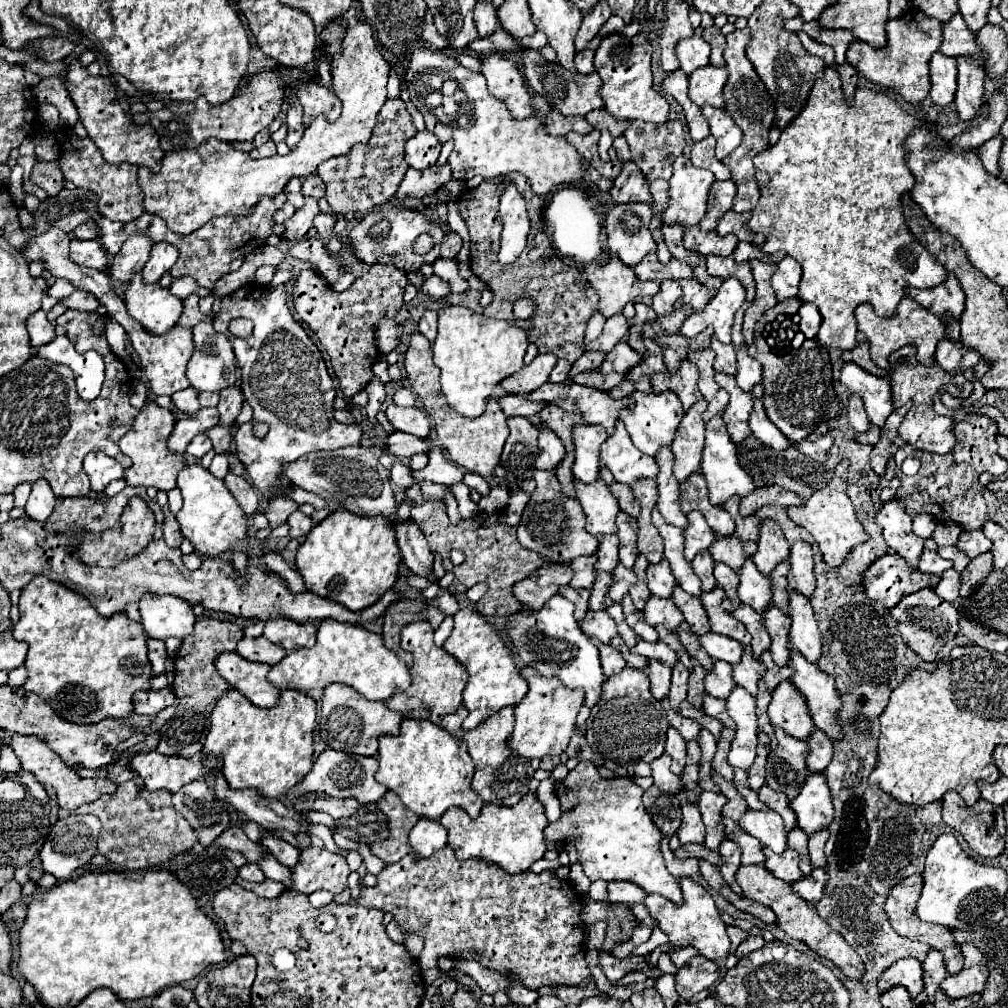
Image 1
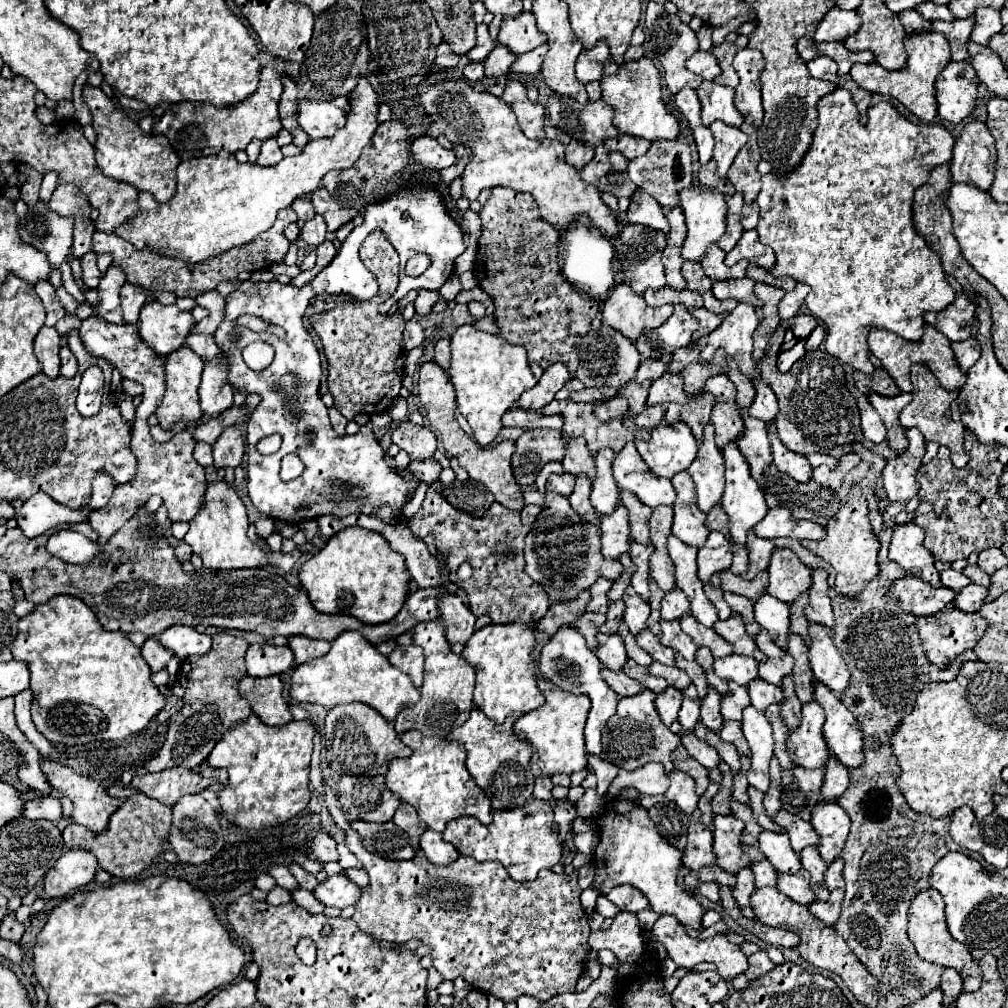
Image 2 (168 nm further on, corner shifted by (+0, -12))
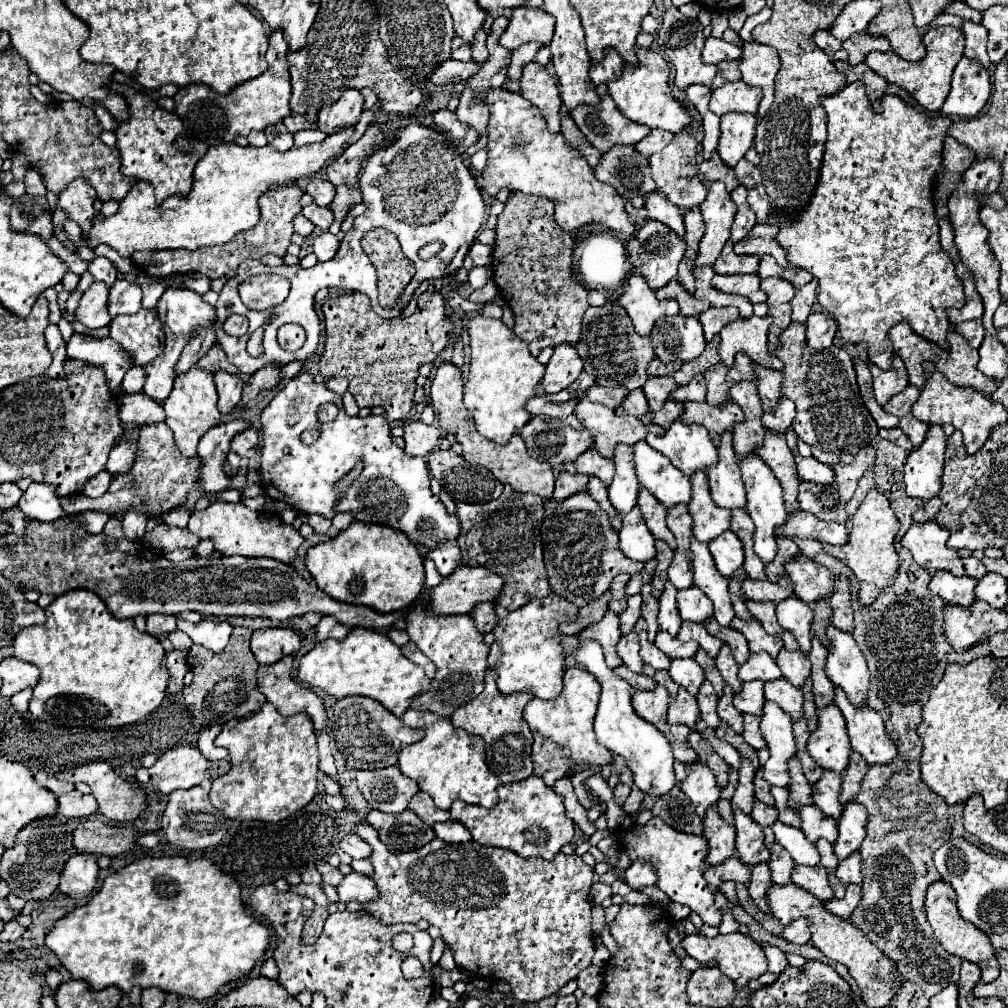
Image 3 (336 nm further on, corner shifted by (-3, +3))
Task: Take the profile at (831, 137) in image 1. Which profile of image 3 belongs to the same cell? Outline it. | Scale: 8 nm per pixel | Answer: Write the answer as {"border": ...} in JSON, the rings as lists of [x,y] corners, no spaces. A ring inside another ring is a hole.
{"border":[[[852,82],[848,84],[842,92],[834,94],[834,96],[824,96],[820,98],[822,108],[828,114],[828,140],[826,140],[826,152],[824,152],[824,162],[822,162],[822,170],[820,170],[820,184],[808,204],[808,208],[804,208],[804,212],[792,222],[792,224],[780,224],[780,232],[778,232],[778,240],[780,246],[786,248],[788,252],[788,262],[796,268],[804,268],[808,270],[816,280],[818,280],[818,302],[822,304],[824,312],[828,312],[836,322],[838,322],[838,338],[860,344],[866,342],[868,344],[868,352],[870,352],[870,362],[874,362],[878,368],[882,370],[890,370],[892,368],[892,356],[894,356],[894,348],[892,342],[888,338],[888,332],[892,326],[896,326],[898,322],[908,322],[910,328],[926,338],[932,340],[934,344],[938,344],[940,348],[948,348],[948,332],[950,332],[950,320],[946,310],[948,308],[962,308],[966,298],[964,298],[964,288],[962,282],[958,280],[956,272],[954,272],[954,264],[948,256],[948,252],[942,250],[940,246],[940,238],[938,238],[938,220],[936,220],[936,212],[934,212],[934,196],[932,196],[932,188],[934,188],[934,180],[936,174],[942,170],[942,140],[948,134],[948,126],[952,124],[950,118],[944,116],[926,116],[924,112],[914,110],[912,106],[908,106],[906,102],[902,102],[898,96],[884,96],[882,100],[882,114],[876,114],[870,106],[870,100],[866,96],[864,90],[864,82]]]}

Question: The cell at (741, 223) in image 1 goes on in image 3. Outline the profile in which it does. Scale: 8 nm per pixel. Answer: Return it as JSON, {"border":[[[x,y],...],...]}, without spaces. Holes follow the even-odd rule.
{"border":[[[756,224],[756,228],[752,228],[752,232],[744,240],[734,244],[734,252],[736,254],[756,254],[756,256],[770,254],[778,260],[780,266],[788,268],[790,264],[786,260],[786,252],[778,244],[776,234],[778,234],[776,224]]]}

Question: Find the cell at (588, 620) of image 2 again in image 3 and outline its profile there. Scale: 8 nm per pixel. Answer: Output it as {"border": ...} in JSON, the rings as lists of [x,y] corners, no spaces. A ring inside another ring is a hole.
{"border":[[[606,612],[604,620],[588,626],[582,634],[580,640],[596,640],[600,642],[600,646],[604,648],[604,656],[606,656],[606,664],[610,668],[616,668],[622,664],[622,660],[616,654],[616,644],[620,640],[622,632],[618,628],[618,616],[614,612]]]}

